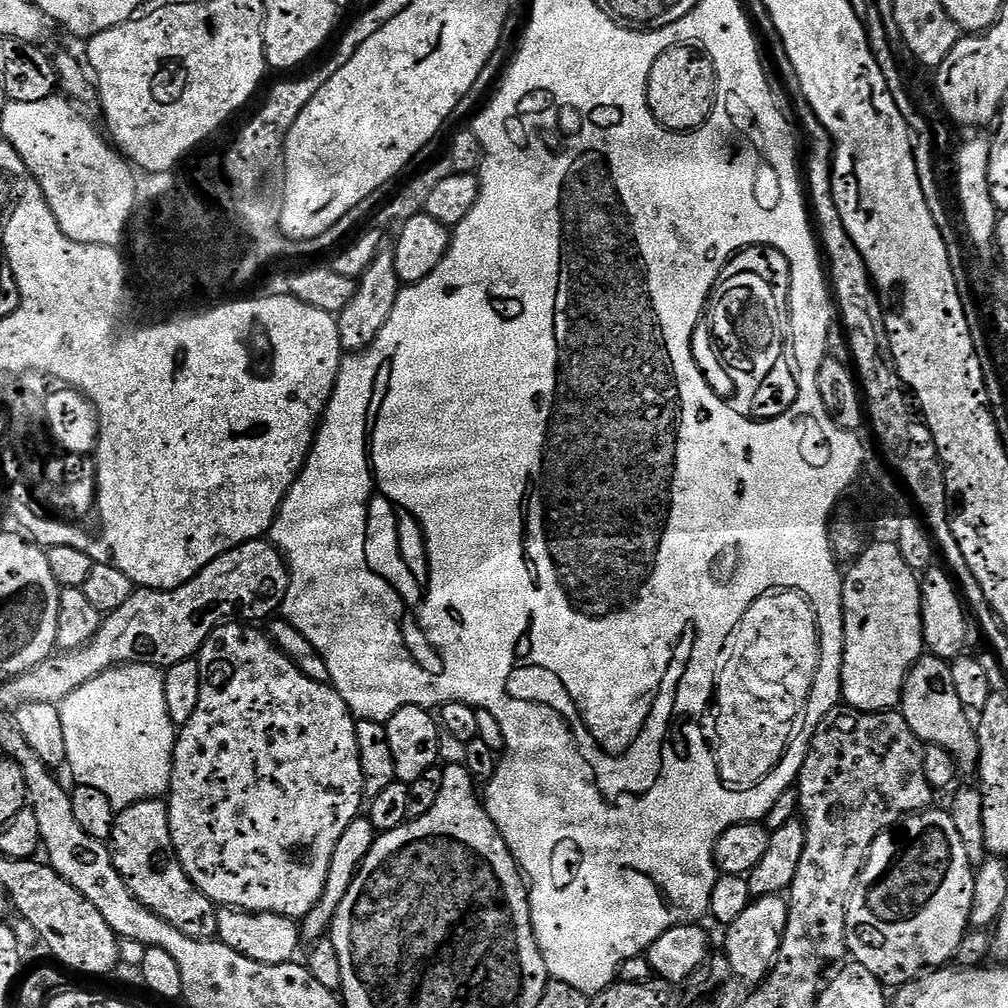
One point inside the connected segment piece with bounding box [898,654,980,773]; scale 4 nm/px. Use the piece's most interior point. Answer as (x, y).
(930, 705)

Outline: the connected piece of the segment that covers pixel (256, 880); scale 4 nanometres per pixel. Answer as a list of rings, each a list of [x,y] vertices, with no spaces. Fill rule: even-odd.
[[[225,622],[214,629],[200,647],[200,693],[198,710],[190,714],[190,722],[179,729],[176,748],[172,751],[172,775],[170,791],[166,796],[170,814],[170,838],[182,870],[220,908],[241,908],[243,912],[269,912],[279,916],[303,918],[314,910],[322,890],[326,886],[326,874],[330,874],[330,858],[334,858],[334,846],[346,831],[346,826],[361,815],[365,807],[362,790],[362,766],[358,762],[356,720],[346,702],[339,696],[331,683],[319,684],[302,674],[286,653],[272,643],[271,639],[256,626],[244,622]]]

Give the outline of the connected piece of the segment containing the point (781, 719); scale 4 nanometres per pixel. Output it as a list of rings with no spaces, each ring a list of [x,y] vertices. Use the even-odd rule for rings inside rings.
[[[773,590],[765,596],[759,596],[750,610],[742,614],[738,626],[730,634],[724,647],[724,656],[714,690],[718,702],[714,759],[720,771],[720,781],[727,788],[746,792],[761,784],[774,770],[774,766],[778,766],[780,757],[786,754],[792,734],[804,715],[804,707],[810,698],[820,661],[816,611],[808,598],[795,590]],[[740,687],[744,687],[743,698],[740,698]]]

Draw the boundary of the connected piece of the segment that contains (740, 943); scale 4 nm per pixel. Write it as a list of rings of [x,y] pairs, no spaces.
[[[783,895],[757,896],[746,911],[727,925],[724,936],[723,955],[728,957],[736,977],[745,985],[755,986],[768,975],[772,965],[776,963],[776,955],[782,942],[782,934],[786,930],[788,902]]]

